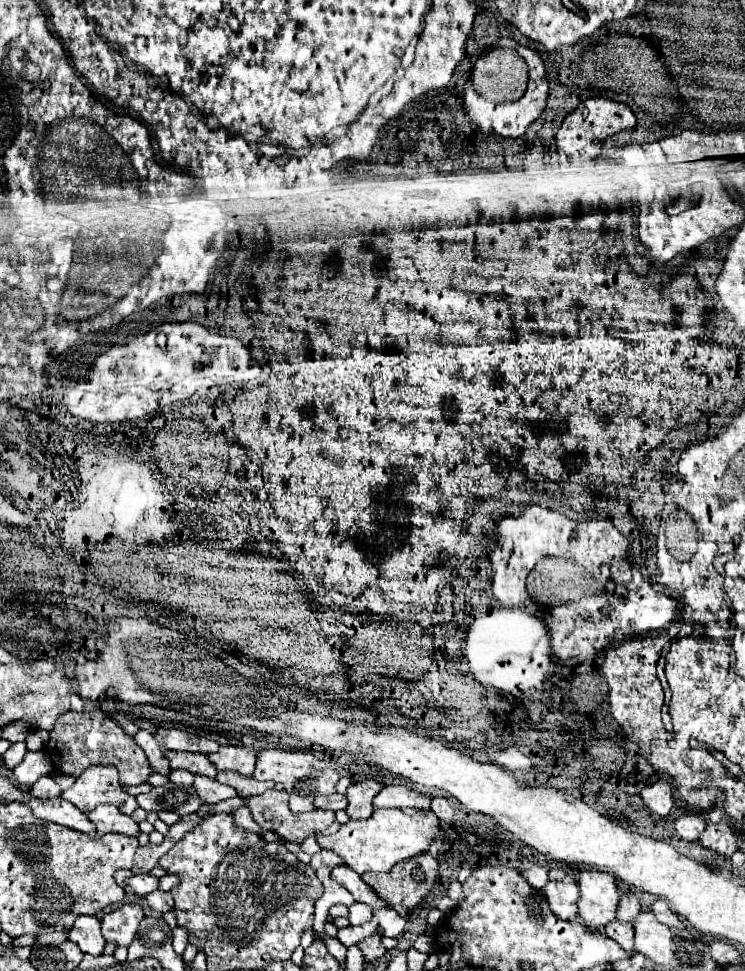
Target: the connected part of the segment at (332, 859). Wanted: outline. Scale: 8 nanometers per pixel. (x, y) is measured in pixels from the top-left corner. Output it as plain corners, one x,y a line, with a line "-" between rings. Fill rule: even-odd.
318,853
318,855
312,855
312,867
318,869
318,865
338,865
342,863
334,853

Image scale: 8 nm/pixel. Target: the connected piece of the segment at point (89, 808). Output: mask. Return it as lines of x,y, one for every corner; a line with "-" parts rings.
88,767
60,797
84,813
92,813
98,805
116,805
126,811
126,815
138,809
136,797
122,789
114,767

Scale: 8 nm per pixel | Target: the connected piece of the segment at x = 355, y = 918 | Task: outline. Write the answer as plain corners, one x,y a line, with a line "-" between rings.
354,903
354,905
350,907
348,919
350,919
352,925
362,925
362,923
370,921
370,917
372,917
370,913
372,913
372,909
370,909
368,905
364,905
364,903

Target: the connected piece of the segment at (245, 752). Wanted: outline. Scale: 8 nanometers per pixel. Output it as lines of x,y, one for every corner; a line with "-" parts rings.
226,745
220,747
216,753
210,753
208,759
218,771
236,771
240,775
252,775
256,763
256,751
246,747

